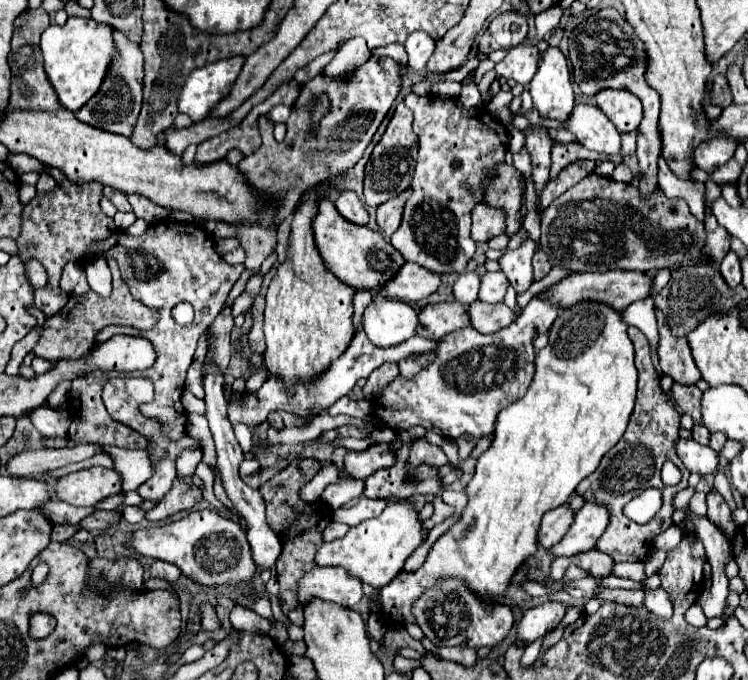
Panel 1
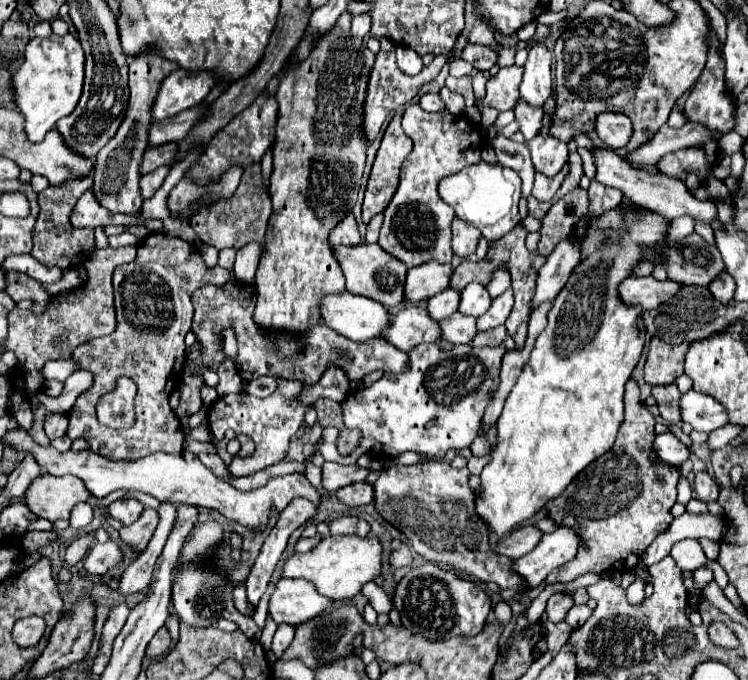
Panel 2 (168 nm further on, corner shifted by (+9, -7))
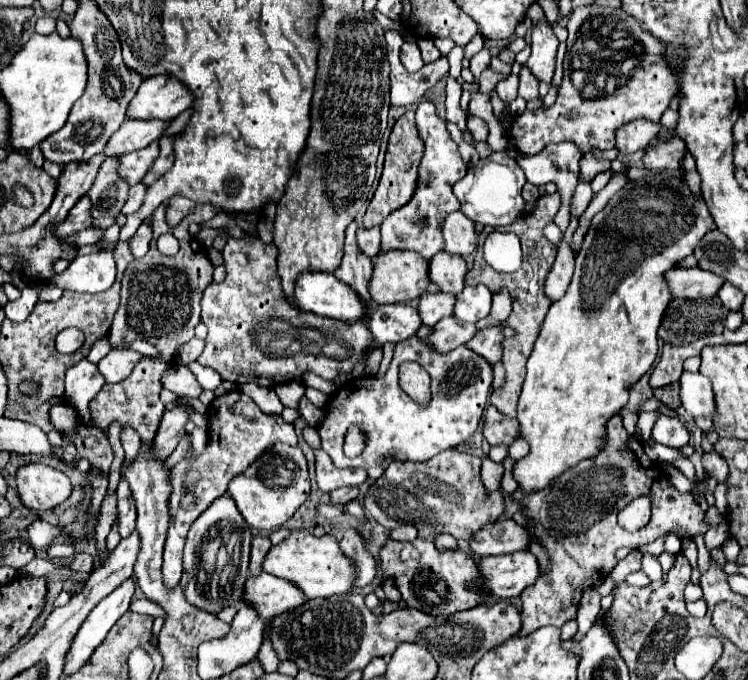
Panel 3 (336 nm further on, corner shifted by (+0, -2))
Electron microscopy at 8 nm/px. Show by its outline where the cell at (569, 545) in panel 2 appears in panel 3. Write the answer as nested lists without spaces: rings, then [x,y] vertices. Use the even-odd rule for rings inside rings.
[[[530,550],[504,556],[484,556],[478,566],[484,588],[496,598],[520,596],[540,578],[538,558]]]

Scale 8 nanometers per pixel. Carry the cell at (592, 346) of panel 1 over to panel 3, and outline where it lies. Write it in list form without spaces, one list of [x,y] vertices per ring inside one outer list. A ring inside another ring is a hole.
[[[648,176],[648,178],[642,178],[642,180],[634,180],[630,182],[628,186],[624,186],[624,190],[620,190],[620,194],[616,194],[616,198],[612,198],[612,202],[608,202],[608,206],[596,214],[596,218],[592,220],[592,226],[584,238],[584,244],[580,248],[580,254],[576,256],[576,268],[574,268],[574,278],[564,294],[564,298],[560,298],[558,302],[554,302],[546,314],[546,320],[544,320],[544,326],[540,330],[540,336],[534,344],[534,350],[528,358],[528,374],[526,374],[526,382],[522,386],[522,394],[520,394],[520,400],[518,400],[518,422],[520,422],[520,438],[528,442],[530,446],[530,452],[516,460],[514,462],[514,468],[512,468],[512,474],[514,474],[514,480],[518,482],[518,488],[524,492],[524,494],[534,494],[538,490],[544,490],[546,486],[550,486],[550,482],[558,476],[562,476],[564,472],[568,472],[570,468],[574,468],[580,460],[586,460],[586,458],[594,458],[596,454],[600,454],[606,446],[606,438],[608,438],[608,432],[606,432],[606,424],[608,420],[620,412],[626,402],[628,402],[628,390],[634,382],[638,382],[652,366],[652,362],[656,360],[658,353],[658,326],[660,326],[660,320],[664,316],[664,310],[670,302],[670,294],[668,294],[668,286],[664,286],[664,272],[674,268],[674,264],[678,260],[684,260],[686,256],[690,256],[696,248],[696,242],[700,242],[700,238],[708,232],[716,228],[714,222],[712,222],[712,216],[706,208],[706,202],[702,198],[696,198],[690,194],[688,190],[688,184],[684,178],[662,178],[662,176]]]

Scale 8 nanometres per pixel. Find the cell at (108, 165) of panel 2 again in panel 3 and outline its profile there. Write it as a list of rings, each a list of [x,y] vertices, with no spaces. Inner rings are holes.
[[[108,156],[96,176],[94,186],[90,188],[88,196],[92,198],[92,216],[94,216],[94,226],[98,228],[108,228],[120,214],[122,206],[126,204],[130,184],[118,174],[118,158]]]

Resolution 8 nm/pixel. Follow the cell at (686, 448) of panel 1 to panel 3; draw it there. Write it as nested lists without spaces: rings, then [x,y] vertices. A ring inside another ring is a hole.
[[[662,416],[658,418],[658,422],[652,428],[652,438],[658,444],[664,444],[668,448],[684,448],[690,442],[690,432],[688,428],[678,420],[678,418],[668,418]]]

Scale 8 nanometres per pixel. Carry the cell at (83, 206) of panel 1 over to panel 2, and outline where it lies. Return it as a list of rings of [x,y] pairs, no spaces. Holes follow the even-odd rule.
[[[87,175],[83,179],[71,179],[71,183],[65,183],[63,187],[49,185],[45,191],[39,193],[41,213],[39,213],[35,229],[33,229],[33,251],[31,251],[31,255],[35,259],[39,259],[43,265],[47,265],[47,267],[71,267],[71,265],[75,265],[77,257],[79,257],[79,263],[83,263],[95,251],[93,229],[73,229],[69,223],[69,215],[77,203],[77,199],[91,185],[93,185],[93,179]]]

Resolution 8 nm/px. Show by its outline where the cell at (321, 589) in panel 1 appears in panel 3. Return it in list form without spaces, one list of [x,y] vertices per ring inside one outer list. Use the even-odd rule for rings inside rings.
[[[262,572],[256,578],[248,578],[248,586],[244,586],[244,600],[250,602],[264,620],[272,620],[288,610],[294,610],[296,606],[302,606],[306,602],[306,594],[302,592],[300,586],[296,586],[284,578],[276,578],[272,574]]]

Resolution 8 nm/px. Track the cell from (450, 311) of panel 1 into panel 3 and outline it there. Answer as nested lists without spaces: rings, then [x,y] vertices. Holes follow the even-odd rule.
[[[390,304],[376,306],[370,318],[370,330],[374,334],[374,346],[384,346],[386,342],[402,342],[418,332],[422,326],[420,314],[410,304]]]

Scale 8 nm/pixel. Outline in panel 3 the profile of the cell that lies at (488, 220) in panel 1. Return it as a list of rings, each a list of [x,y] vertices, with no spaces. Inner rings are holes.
[[[460,210],[452,212],[444,222],[444,240],[448,252],[458,256],[470,256],[478,244],[474,222]]]

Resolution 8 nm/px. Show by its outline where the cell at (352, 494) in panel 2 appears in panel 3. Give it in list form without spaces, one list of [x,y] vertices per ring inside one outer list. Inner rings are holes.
[[[348,486],[348,488],[334,490],[330,496],[332,496],[332,504],[346,504],[346,502],[354,500],[358,494],[360,494],[360,490],[356,486]]]

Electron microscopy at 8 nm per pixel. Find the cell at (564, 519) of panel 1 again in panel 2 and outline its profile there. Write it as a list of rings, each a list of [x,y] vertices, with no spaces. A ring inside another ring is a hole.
[[[523,525],[517,527],[515,531],[511,531],[505,539],[501,539],[497,543],[497,553],[499,555],[507,555],[511,559],[519,559],[525,553],[529,553],[541,539],[541,531],[533,525]]]

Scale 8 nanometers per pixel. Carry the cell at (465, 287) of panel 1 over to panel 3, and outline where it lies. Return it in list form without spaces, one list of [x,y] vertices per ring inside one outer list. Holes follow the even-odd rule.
[[[446,292],[424,294],[420,298],[420,306],[418,306],[420,318],[426,326],[434,326],[438,320],[454,314],[454,304],[456,304],[454,294],[446,294]]]

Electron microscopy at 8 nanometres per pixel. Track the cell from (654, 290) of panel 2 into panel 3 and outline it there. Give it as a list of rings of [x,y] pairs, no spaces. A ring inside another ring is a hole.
[[[672,268],[664,274],[664,280],[668,284],[668,290],[672,298],[712,298],[724,280],[712,272],[704,272],[700,268]]]

